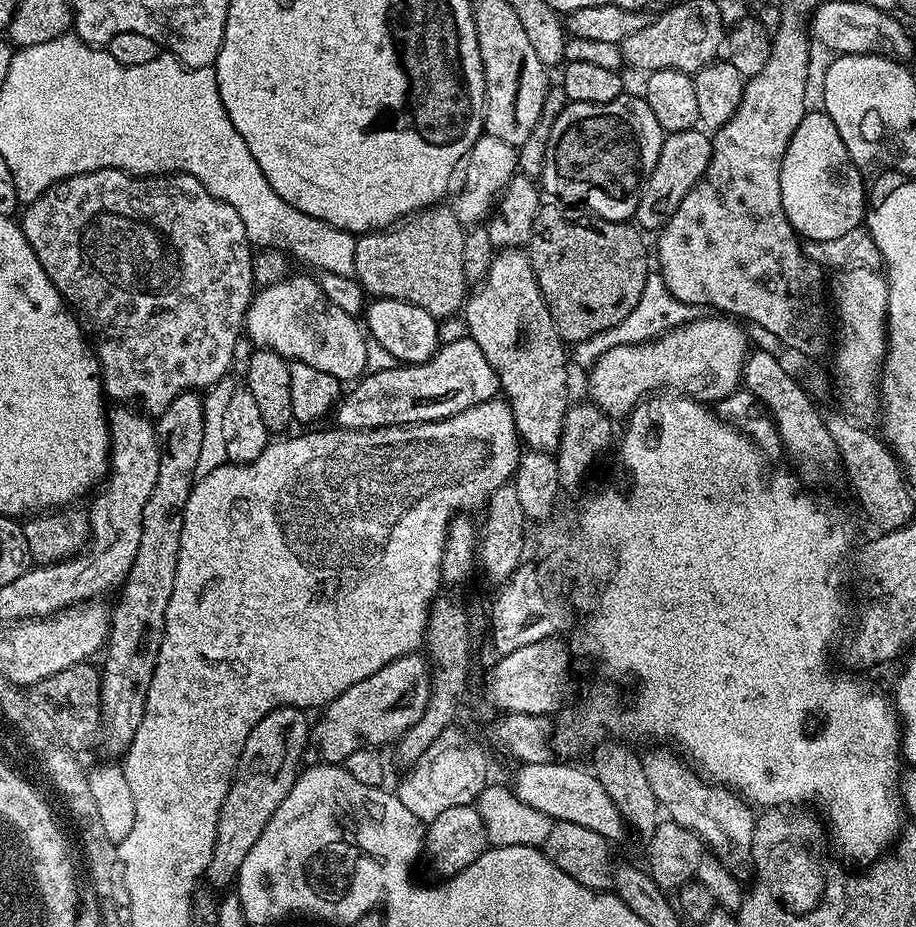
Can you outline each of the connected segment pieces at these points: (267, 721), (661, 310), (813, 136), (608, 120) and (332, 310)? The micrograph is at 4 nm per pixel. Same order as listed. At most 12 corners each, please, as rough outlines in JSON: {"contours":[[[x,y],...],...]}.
{"contours":[[[299,708],[250,730],[206,873],[233,887],[310,740]],[[659,274],[638,306],[575,345],[571,363],[591,366],[614,346],[645,344],[697,319]],[[805,112],[782,158],[804,240],[864,224],[866,181],[838,126]],[[643,95],[569,102],[543,191],[628,222],[666,133]],[[292,276],[252,297],[246,335],[342,382],[367,369],[366,332]]]}

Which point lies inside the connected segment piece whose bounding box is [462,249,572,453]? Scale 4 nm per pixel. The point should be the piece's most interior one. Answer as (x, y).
(508, 318)

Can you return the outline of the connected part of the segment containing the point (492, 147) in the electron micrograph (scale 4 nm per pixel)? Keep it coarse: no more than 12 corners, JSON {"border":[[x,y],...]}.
{"border":[[481,134],[452,171],[458,222],[489,219],[518,172],[513,145]]}

